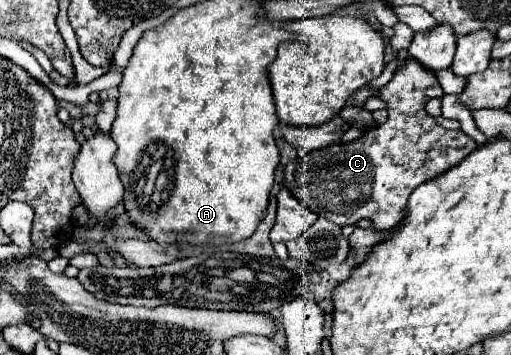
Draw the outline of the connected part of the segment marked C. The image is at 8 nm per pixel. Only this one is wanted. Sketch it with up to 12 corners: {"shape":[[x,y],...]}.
{"shape":[[417,61],[379,89],[387,121],[285,167],[287,191],[379,233],[477,147],[439,127]]}

